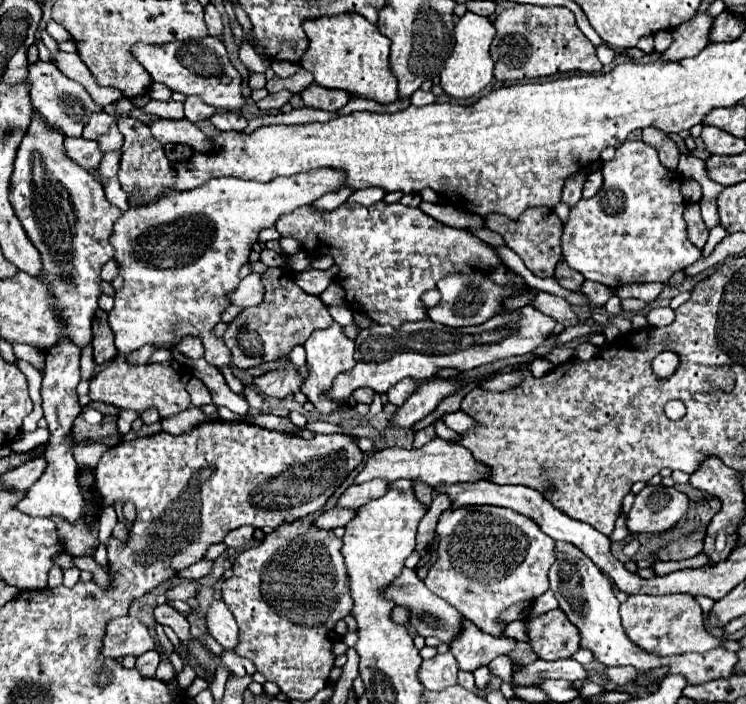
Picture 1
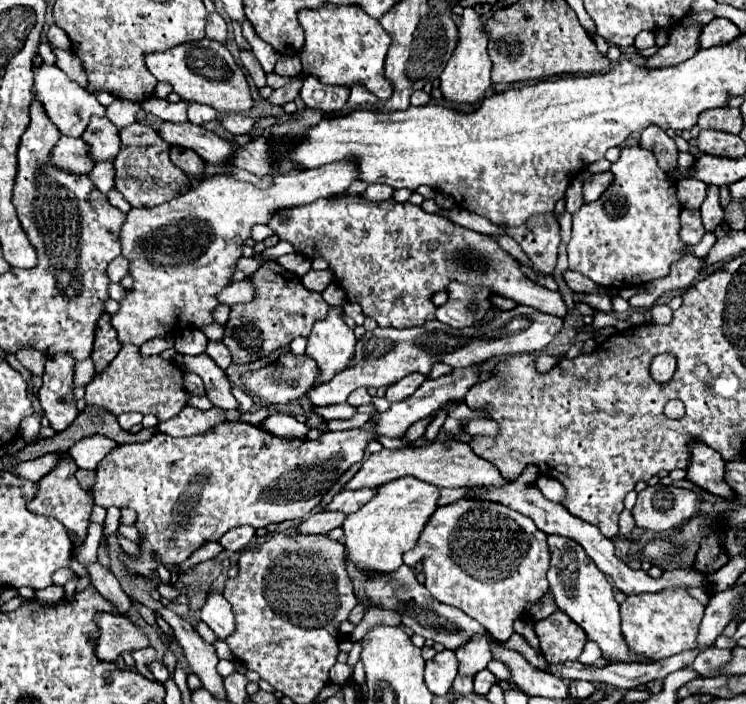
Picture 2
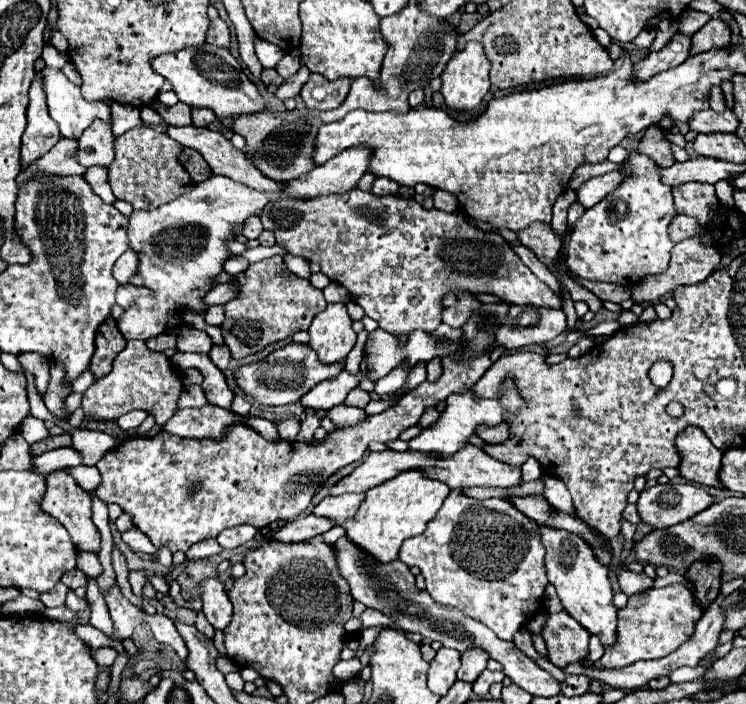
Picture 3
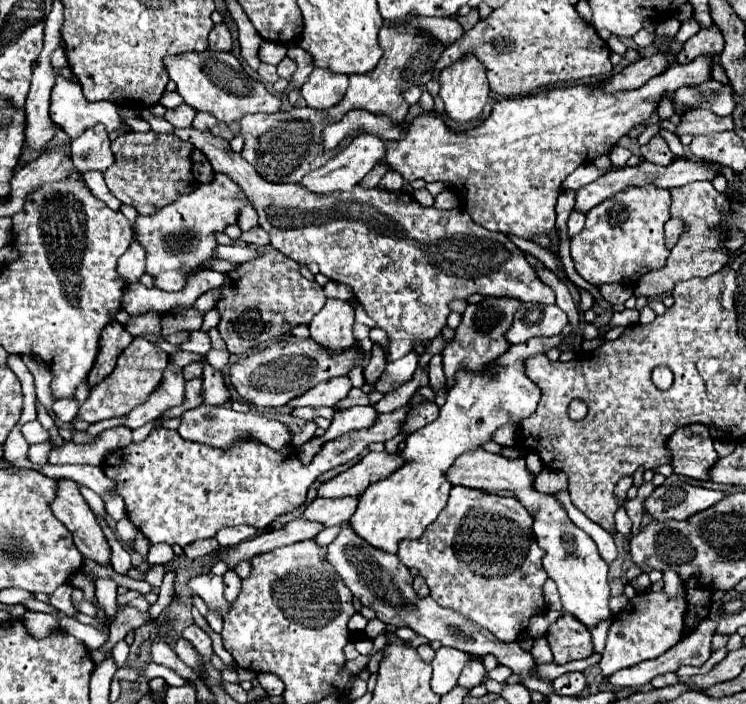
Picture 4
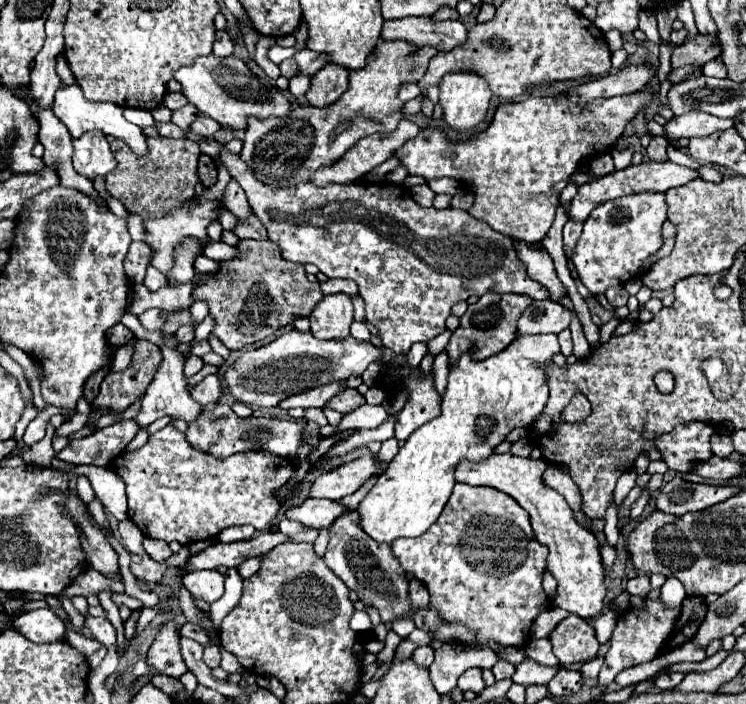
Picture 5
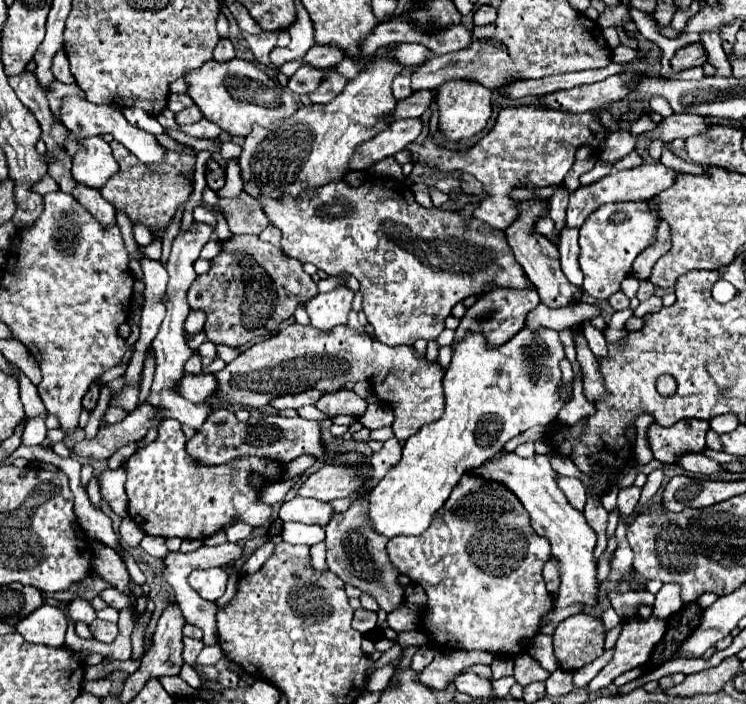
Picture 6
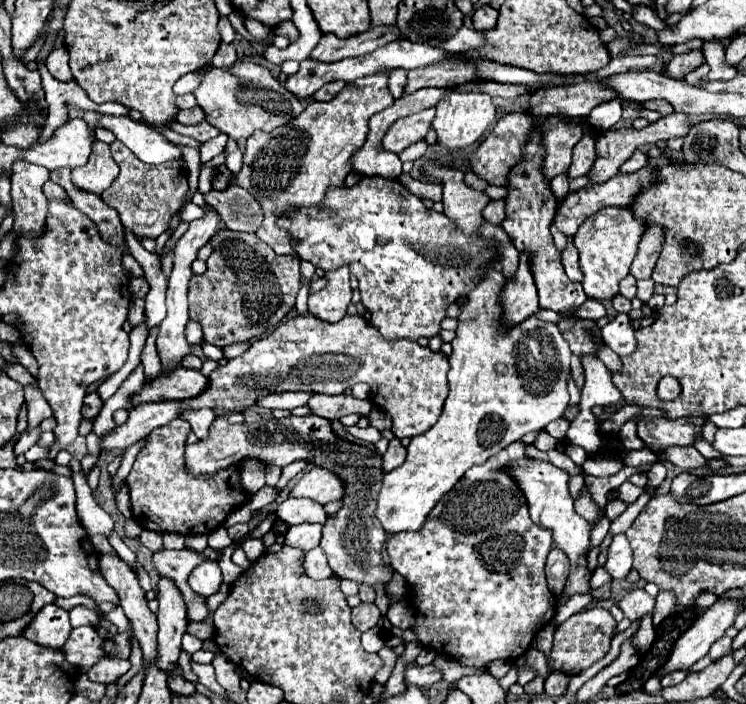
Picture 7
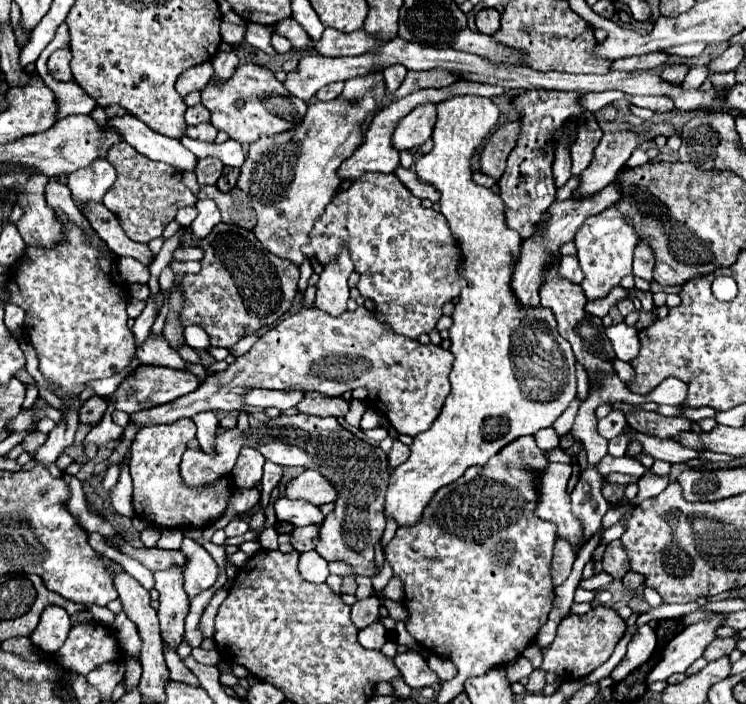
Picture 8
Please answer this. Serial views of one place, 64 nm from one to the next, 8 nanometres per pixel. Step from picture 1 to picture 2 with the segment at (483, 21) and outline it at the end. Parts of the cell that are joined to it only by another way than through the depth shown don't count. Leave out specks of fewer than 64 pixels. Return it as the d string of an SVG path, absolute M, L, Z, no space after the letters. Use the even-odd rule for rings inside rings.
M464 8L462 22L458 26L458 46L456 46L452 58L448 60L448 64L440 76L440 90L442 90L444 98L448 98L450 102L474 104L476 100L480 100L484 96L486 88L490 86L492 60L488 58L488 52L486 52L488 38L490 36L484 28L482 18L472 8Z

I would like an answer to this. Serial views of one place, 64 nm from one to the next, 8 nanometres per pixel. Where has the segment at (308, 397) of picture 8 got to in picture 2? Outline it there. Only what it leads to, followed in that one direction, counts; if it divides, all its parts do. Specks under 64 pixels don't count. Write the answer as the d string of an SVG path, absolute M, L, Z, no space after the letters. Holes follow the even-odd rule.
M356 388L350 396L348 396L348 402L352 406L360 406L360 404L372 404L372 396L368 394L366 398L366 388Z

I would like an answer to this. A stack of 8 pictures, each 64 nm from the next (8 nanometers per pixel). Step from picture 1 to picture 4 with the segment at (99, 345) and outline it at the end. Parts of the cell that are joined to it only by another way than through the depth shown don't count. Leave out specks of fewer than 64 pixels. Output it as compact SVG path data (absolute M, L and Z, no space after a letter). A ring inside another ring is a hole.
M118 320L108 324L108 328L104 328L104 332L100 334L100 356L96 356L96 364L88 374L90 386L96 386L100 380L104 380L110 374L110 370L116 364L116 358L130 342L132 336L124 330L124 326Z

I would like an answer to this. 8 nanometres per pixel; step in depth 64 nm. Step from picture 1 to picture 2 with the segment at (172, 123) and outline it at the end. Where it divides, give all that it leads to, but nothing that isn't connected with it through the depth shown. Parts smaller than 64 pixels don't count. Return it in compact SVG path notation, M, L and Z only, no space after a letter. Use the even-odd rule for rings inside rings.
M162 122L160 126L160 136L168 144L184 146L200 154L202 160L208 160L210 164L220 164L232 156L232 142L216 136L214 132L204 130L202 126L184 122L184 124L172 124L172 122Z

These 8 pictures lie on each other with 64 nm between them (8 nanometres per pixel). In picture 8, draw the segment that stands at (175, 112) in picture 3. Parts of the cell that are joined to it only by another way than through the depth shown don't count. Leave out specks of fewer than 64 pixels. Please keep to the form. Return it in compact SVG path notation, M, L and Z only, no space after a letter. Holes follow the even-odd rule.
M196 104L196 106L192 106L192 108L186 110L184 120L186 120L188 126L196 126L200 122L208 122L210 120L210 114L206 112L206 108L202 104Z

